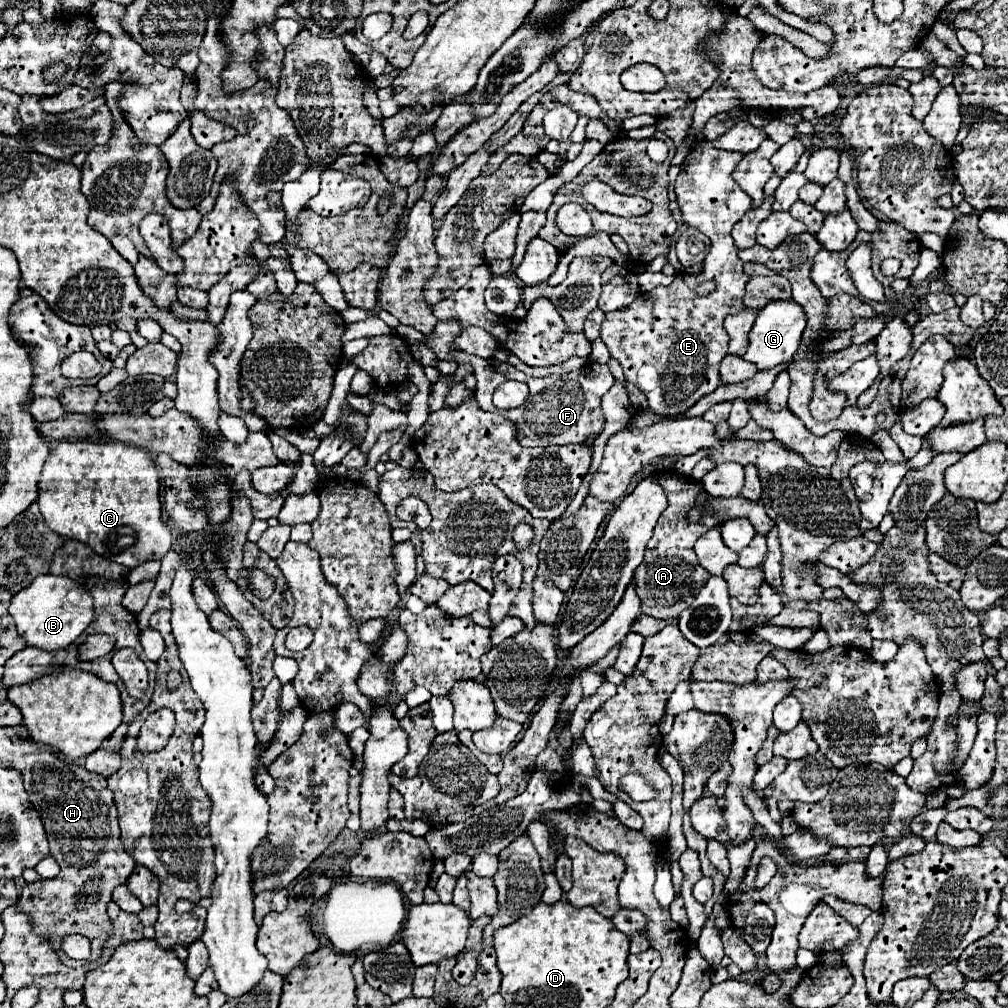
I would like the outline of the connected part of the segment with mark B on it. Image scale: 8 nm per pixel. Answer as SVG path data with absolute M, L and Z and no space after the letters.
M38 575L28 587L20 589L10 601L10 615L16 623L16 631L30 647L44 651L56 651L68 647L94 619L92 595L84 586L56 575Z

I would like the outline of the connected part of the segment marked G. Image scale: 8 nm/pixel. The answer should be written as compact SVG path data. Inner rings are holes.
M770 301L764 309L760 309L754 327L750 331L750 347L744 353L746 361L758 365L758 369L772 369L780 363L788 363L798 349L802 331L806 327L806 313L804 307L796 301Z

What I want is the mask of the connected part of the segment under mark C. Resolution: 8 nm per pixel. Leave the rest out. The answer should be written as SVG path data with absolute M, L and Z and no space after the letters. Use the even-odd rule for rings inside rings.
M60 441L48 455L42 475L38 505L46 525L66 539L78 539L90 545L100 557L122 565L140 565L150 559L162 559L172 549L174 537L160 517L160 479L148 451L124 443L96 441Z

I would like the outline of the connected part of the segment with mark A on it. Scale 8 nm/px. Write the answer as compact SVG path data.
M672 471L672 473L664 475L664 479L660 477L660 483L664 485L664 491L668 495L668 507L656 523L656 529L654 529L654 535L648 543L644 561L636 569L634 577L636 577L638 597L642 599L644 615L650 615L656 619L674 619L684 609L690 607L698 589L702 589L702 585L708 579L708 571L698 565L698 559L694 553L694 543L702 533L706 533L710 527L718 525L720 519L718 517L704 517L698 523L686 521L684 515L694 505L694 499L698 497L698 493L702 489L700 485L696 485L696 481L692 477L686 477L686 475Z

